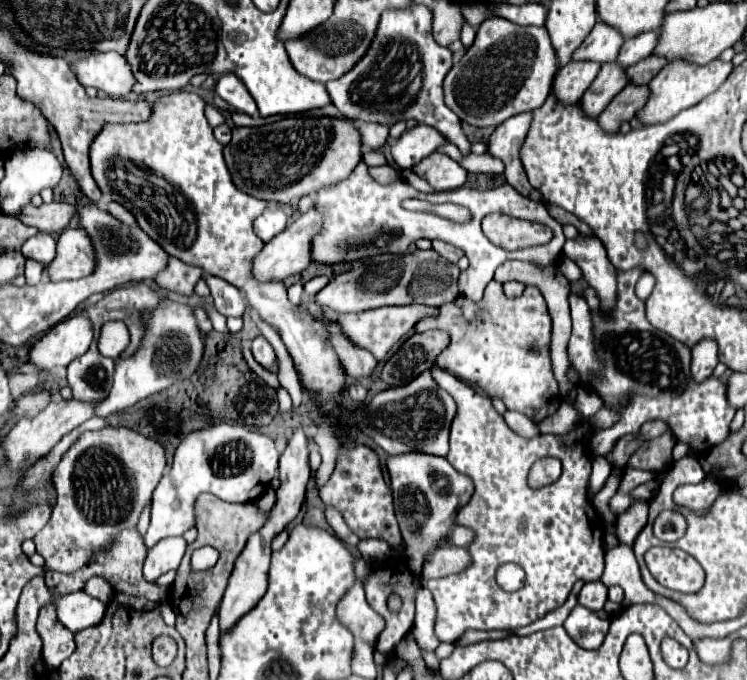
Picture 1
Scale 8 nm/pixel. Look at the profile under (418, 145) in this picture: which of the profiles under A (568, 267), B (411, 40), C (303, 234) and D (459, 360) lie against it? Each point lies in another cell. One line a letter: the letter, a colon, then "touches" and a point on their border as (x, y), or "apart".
A: apart
B: touches (436, 129)
C: apart
D: apart

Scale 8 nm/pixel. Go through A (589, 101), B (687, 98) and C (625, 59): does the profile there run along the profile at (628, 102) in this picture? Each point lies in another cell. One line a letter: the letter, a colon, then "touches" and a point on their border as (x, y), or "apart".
A: touches (611, 100)
B: touches (645, 101)
C: apart

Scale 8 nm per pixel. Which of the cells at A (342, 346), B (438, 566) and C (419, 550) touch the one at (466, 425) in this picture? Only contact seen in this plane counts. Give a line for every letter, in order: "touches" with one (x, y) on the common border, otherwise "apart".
A: apart
B: touches (451, 574)
C: touches (472, 483)

